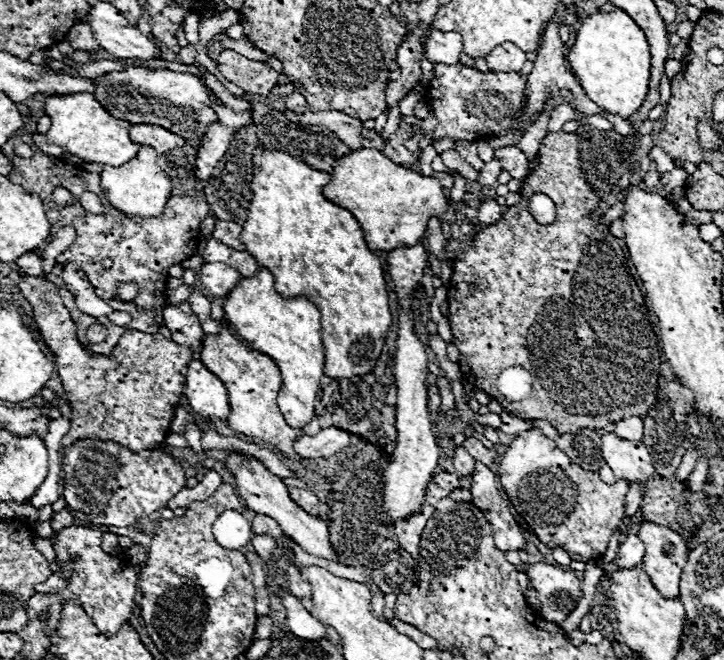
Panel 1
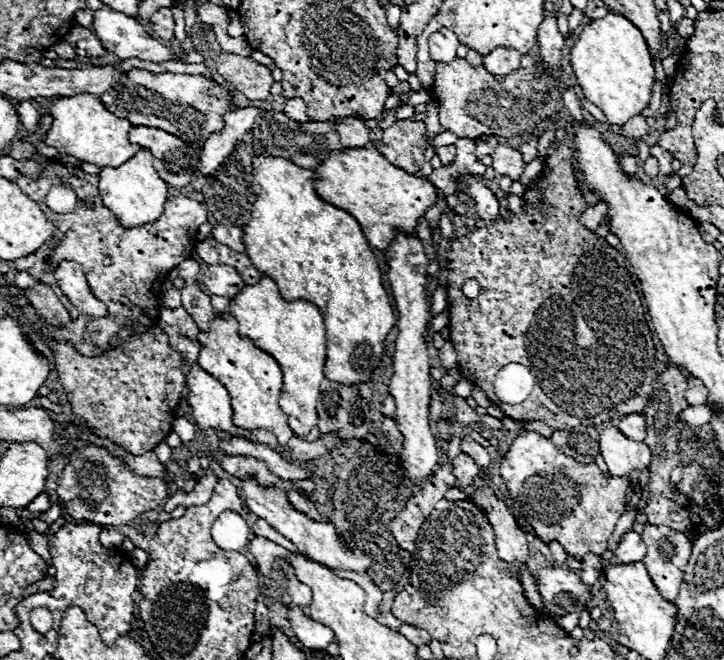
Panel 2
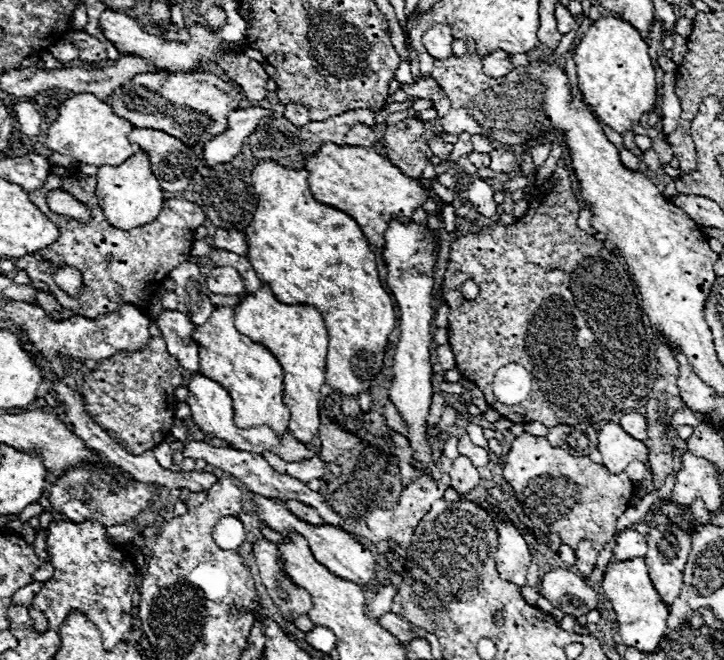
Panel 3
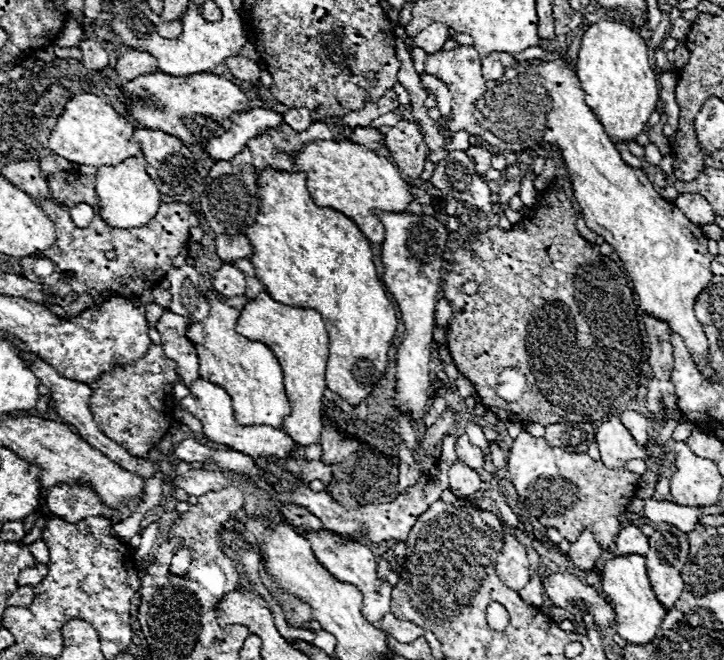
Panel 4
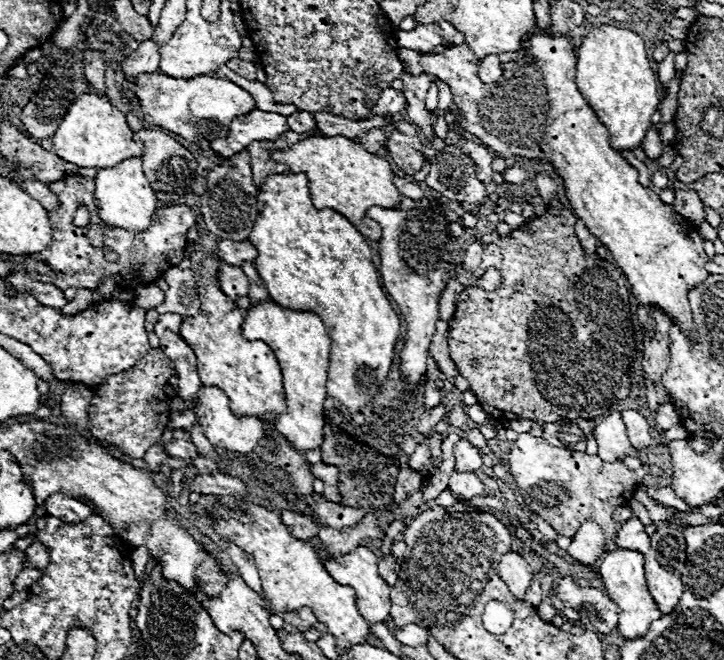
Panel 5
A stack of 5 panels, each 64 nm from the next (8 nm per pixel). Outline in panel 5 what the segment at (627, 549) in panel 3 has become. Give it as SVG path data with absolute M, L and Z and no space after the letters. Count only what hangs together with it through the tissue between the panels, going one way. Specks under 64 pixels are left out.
M632 516L630 520L626 520L616 534L616 546L618 548L630 548L634 552L642 552L646 554L650 548L650 536L644 532L644 524Z

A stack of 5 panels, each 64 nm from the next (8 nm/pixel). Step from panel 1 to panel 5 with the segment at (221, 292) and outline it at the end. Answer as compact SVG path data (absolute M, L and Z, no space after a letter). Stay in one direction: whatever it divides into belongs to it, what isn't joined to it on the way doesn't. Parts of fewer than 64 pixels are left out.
M222 264L220 274L218 274L218 282L220 282L220 290L234 300L248 294L248 278L240 266Z

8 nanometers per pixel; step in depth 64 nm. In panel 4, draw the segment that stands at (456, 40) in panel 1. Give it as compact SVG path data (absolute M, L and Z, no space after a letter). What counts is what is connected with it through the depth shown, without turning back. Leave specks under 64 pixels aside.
M434 22L430 26L426 26L414 40L412 44L422 48L426 54L436 54L440 50L444 50L444 42L448 40L448 26L440 24L440 22Z

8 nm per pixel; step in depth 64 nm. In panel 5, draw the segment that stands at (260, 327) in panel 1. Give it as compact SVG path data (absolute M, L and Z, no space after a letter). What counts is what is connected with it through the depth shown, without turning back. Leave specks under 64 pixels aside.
M272 300L262 304L254 304L242 322L242 336L248 340L266 342L282 368L284 378L284 394L288 412L278 416L276 430L298 450L314 450L322 444L322 428L324 428L324 400L326 400L326 380L328 380L328 356L330 356L330 336L326 334L326 326L314 312L298 312L278 306Z

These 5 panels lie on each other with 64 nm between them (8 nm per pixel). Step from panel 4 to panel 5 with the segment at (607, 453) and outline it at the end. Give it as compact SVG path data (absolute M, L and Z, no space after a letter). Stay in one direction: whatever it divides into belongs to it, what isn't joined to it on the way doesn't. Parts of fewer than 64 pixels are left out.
M612 412L602 422L598 422L592 434L598 442L598 456L602 456L602 460L606 462L622 460L624 456L640 456L640 452L628 440L620 412Z

